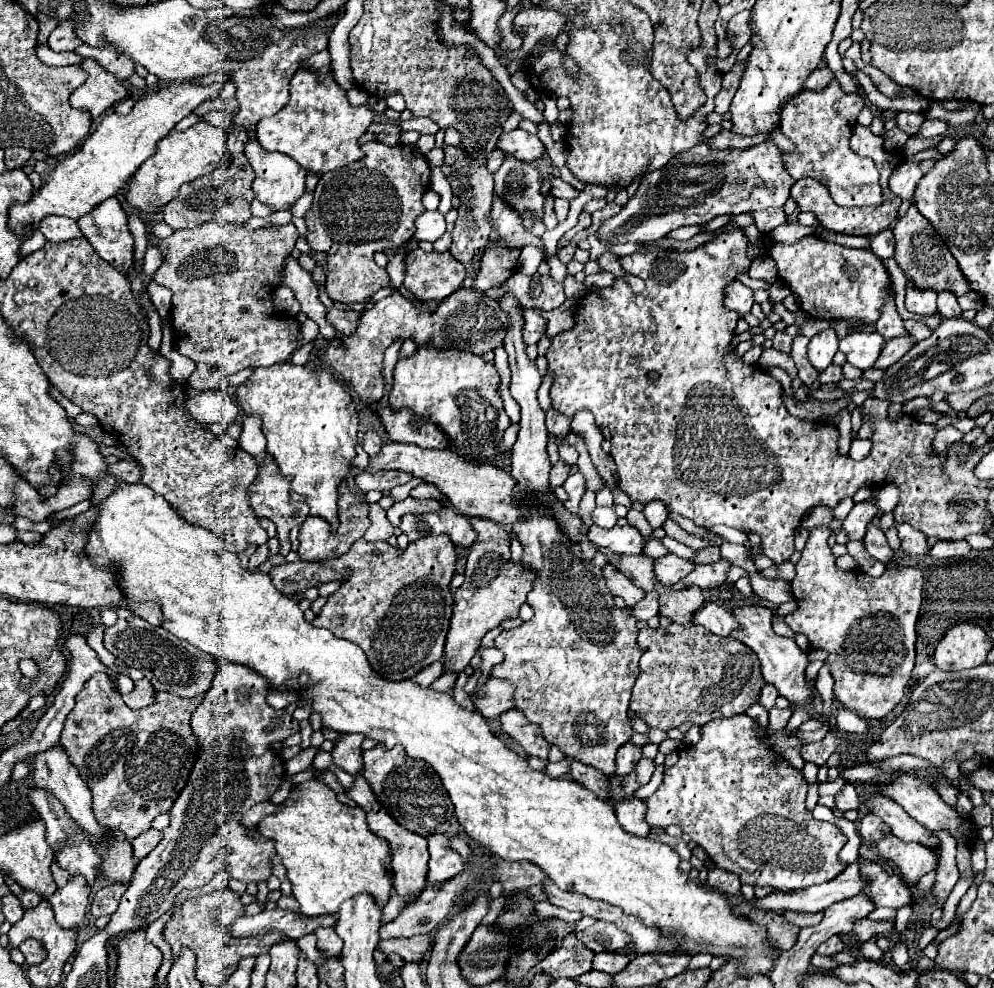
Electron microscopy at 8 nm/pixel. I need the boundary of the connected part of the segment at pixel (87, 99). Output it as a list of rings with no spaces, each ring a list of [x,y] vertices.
[[[86,58],[78,64],[86,74],[86,82],[70,96],[70,104],[74,108],[88,110],[92,118],[98,118],[106,108],[114,106],[116,102],[126,98],[126,88],[124,84],[104,70],[96,60]]]

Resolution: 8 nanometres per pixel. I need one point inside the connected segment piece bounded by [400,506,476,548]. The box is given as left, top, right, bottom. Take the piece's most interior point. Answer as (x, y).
(446, 521)

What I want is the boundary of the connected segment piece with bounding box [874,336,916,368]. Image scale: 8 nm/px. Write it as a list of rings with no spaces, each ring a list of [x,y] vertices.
[[[904,336],[904,338],[896,338],[896,340],[888,340],[886,346],[880,352],[880,358],[876,360],[874,368],[888,368],[894,362],[898,362],[912,346],[916,344],[914,336]]]

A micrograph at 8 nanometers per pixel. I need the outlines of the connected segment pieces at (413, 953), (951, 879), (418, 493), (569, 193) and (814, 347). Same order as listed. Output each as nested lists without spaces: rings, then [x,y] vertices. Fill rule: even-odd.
[[[414,936],[414,938],[404,938],[404,940],[380,940],[378,948],[384,954],[396,952],[404,962],[422,962],[430,950],[432,936]]]
[[[936,832],[936,838],[940,840],[940,862],[938,862],[938,870],[936,870],[934,892],[936,892],[938,904],[942,908],[960,876],[958,876],[958,868],[956,868],[956,840],[948,832]]]
[[[420,484],[420,486],[412,488],[412,490],[410,490],[410,496],[412,496],[412,498],[434,498],[434,500],[442,500],[442,498],[444,498],[444,494],[438,492],[438,490],[436,490],[434,486],[430,486],[430,484]]]
[[[552,178],[550,194],[552,194],[554,198],[566,198],[566,200],[572,200],[572,198],[578,196],[578,192],[576,192],[570,184],[566,184],[564,180],[560,180],[560,178]]]
[[[832,328],[818,332],[808,344],[808,356],[816,370],[824,370],[826,366],[830,366],[836,352],[838,352],[838,338]]]

